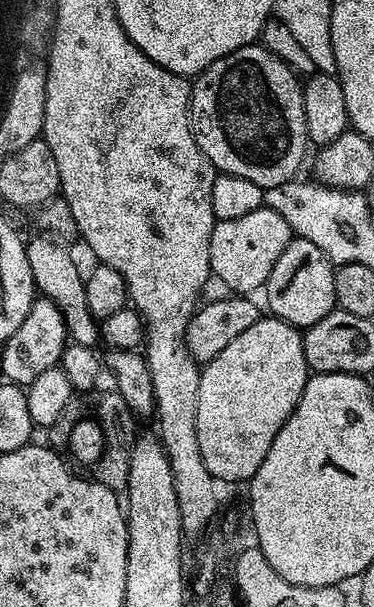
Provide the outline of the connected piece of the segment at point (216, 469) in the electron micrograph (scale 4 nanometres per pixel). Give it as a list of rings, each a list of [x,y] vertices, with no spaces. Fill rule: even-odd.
[[[261,317],[249,329],[240,333],[235,341],[217,357],[201,367],[199,377],[199,413],[195,413],[195,433],[199,437],[199,453],[203,453],[203,465],[222,484],[248,481],[263,465],[275,433],[291,417],[295,405],[311,374],[307,357],[303,353],[305,336],[287,321],[272,317]]]

